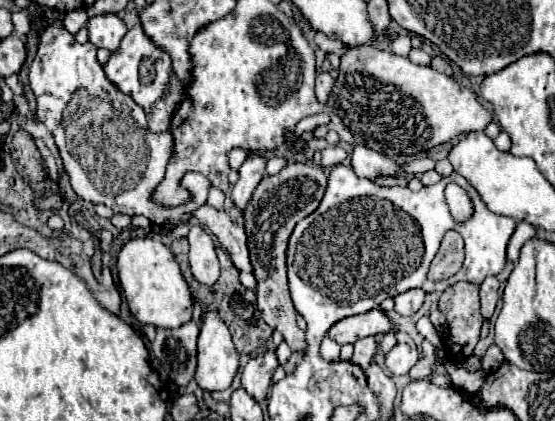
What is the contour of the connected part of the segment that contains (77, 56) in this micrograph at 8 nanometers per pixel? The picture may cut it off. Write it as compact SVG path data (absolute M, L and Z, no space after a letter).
M60 26L44 28L40 34L40 46L38 46L36 58L30 66L28 80L30 80L30 88L36 96L36 116L54 134L56 146L60 150L60 158L62 158L64 168L70 176L70 184L80 198L84 198L92 204L106 204L108 208L112 208L114 212L120 212L120 214L128 214L128 216L142 214L152 224L166 226L166 228L176 228L178 224L186 222L190 218L190 212L206 202L210 182L206 180L206 176L202 176L198 172L186 172L184 178L180 180L180 184L186 186L186 190L192 194L192 200L178 204L174 208L162 208L162 204L152 200L154 186L158 186L162 182L166 162L172 154L172 146L174 146L172 134L170 132L154 134L146 128L144 110L106 78L102 66L96 60L94 44L90 44L90 42L78 44L76 38L66 28L60 28Z

